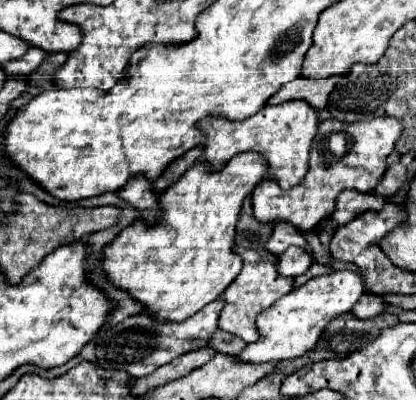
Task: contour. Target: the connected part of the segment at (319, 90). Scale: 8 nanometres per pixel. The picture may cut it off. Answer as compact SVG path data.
M331 76L331 78L319 78L319 80L295 78L287 86L283 86L269 100L269 104L281 104L287 100L305 100L315 110L321 110L327 106L327 98L329 98L331 90L335 90L335 86L339 84L339 78L343 78L343 76Z

